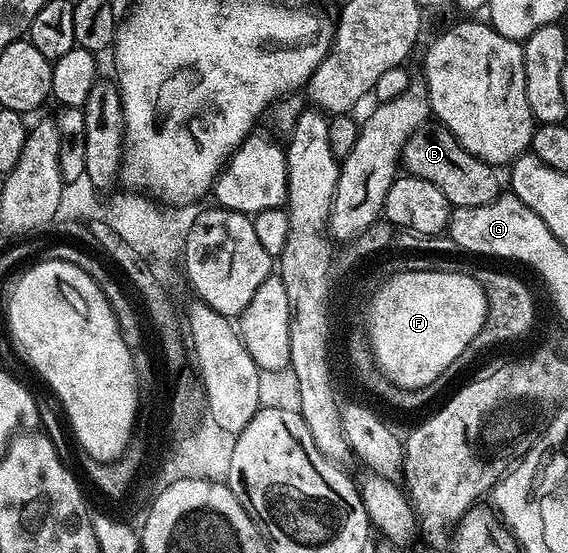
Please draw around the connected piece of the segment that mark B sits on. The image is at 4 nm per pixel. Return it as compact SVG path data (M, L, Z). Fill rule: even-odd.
M438 122L428 123L408 138L402 148L401 164L410 175L433 182L433 186L445 194L448 204L455 208L485 206L501 195L499 176L495 173L498 171L469 154L469 150L457 142L455 135Z

